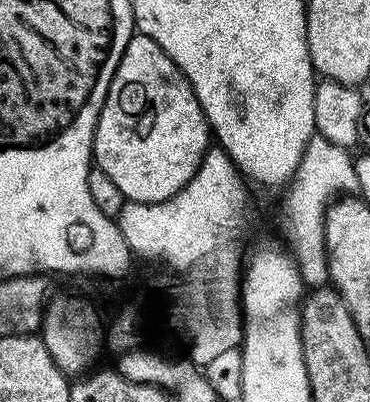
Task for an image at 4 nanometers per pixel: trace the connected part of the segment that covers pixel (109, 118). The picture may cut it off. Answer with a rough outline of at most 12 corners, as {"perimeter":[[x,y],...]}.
{"perimeter":[[133,34],[92,138],[125,200],[198,173],[208,118],[151,37]]}

